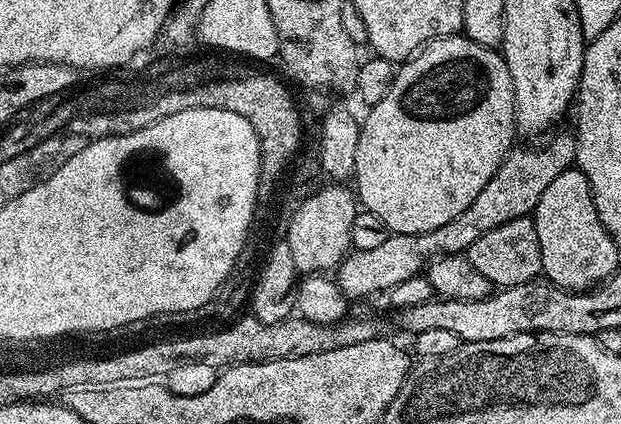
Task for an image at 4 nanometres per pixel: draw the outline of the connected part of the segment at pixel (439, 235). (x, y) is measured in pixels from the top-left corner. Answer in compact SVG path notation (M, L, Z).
M560 127L541 136L535 143L525 145L528 145L525 149L513 148L498 171L494 171L490 183L478 191L478 199L474 199L474 203L470 203L462 215L454 215L450 223L442 223L442 227L425 233L392 233L384 243L370 250L353 248L334 273L334 280L344 296L348 299L367 299L372 292L397 287L408 279L421 276L428 262L434 258L446 253L464 253L470 243L486 235L486 231L494 231L494 227L502 227L502 223L510 223L510 219L535 214L542 191L546 191L546 187L550 187L550 183L554 183L562 171L573 168L576 135Z

